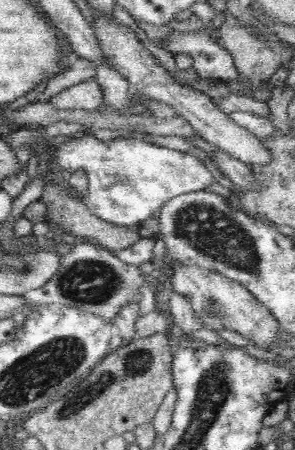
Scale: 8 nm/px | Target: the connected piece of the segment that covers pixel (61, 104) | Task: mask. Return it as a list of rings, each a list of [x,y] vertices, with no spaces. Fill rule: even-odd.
[[[95,78],[77,83],[52,97],[49,104],[57,111],[93,111],[103,105],[103,94]]]

